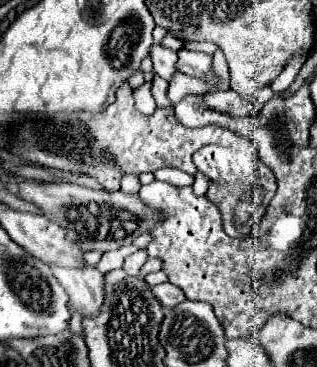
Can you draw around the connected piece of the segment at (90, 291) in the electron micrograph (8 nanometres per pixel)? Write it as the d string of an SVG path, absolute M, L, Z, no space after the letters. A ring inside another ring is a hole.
M58 264L50 266L60 286L68 292L72 306L82 316L92 316L100 310L100 304L104 302L104 290L102 282L104 276L92 266L86 268L60 268Z

